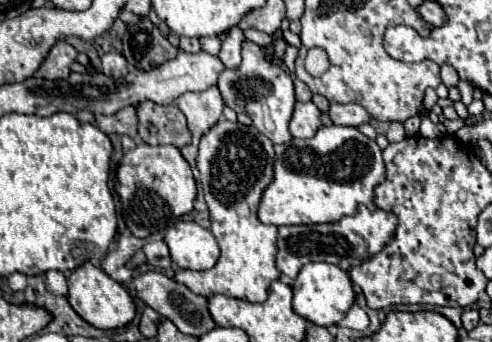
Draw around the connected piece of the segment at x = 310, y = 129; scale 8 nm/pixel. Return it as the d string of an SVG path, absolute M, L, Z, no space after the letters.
M297 102L289 124L293 138L313 138L321 126L321 112L313 102Z

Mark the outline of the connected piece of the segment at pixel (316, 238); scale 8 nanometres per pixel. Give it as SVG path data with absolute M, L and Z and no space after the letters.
M359 206L359 214L343 218L335 224L317 226L281 226L277 238L277 266L289 278L297 278L299 270L309 262L329 262L341 270L351 270L363 260L375 256L391 238L397 228L397 216L385 210L369 210Z

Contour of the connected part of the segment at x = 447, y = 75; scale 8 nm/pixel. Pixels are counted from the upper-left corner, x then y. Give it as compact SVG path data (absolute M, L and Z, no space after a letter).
M441 66L441 80L443 80L443 84L447 86L447 88L451 88L451 86L457 86L457 82L459 82L459 76L457 76L457 72L455 72L455 68L451 68L451 66Z

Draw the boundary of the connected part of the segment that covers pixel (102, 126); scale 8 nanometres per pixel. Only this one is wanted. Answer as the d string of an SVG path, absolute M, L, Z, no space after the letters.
M127 106L113 116L97 116L97 128L105 134L127 134L137 142L137 110Z

